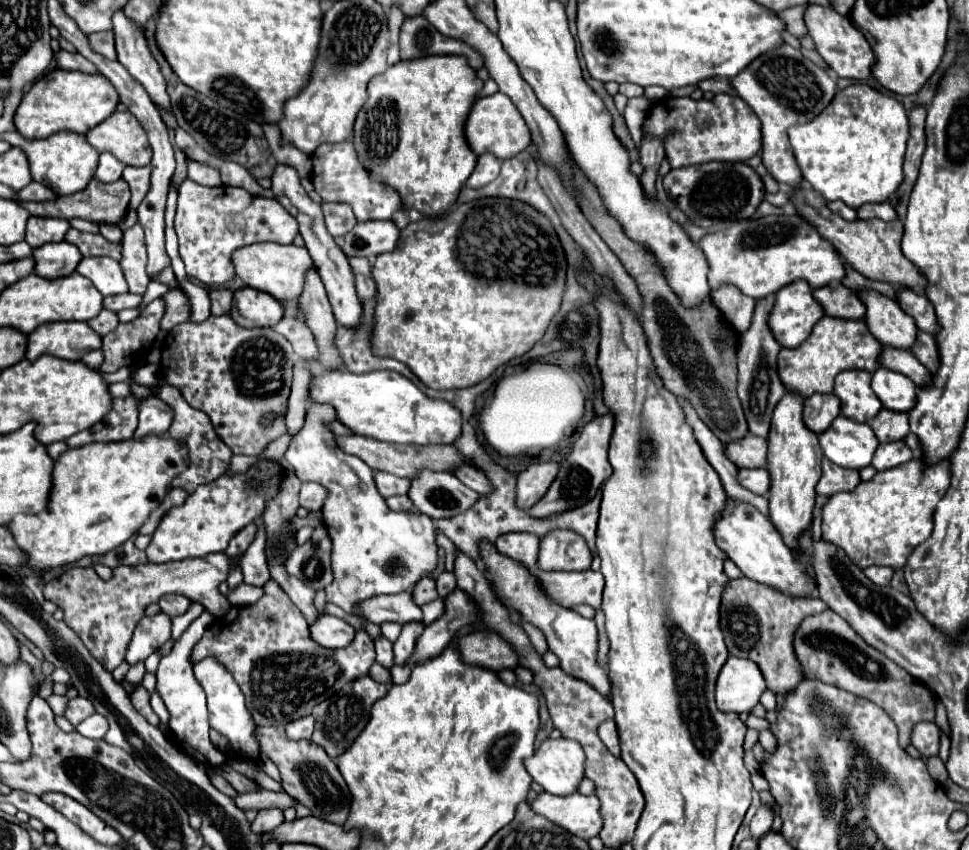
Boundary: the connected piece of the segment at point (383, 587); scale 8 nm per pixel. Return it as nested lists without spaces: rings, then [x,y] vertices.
[[[311,403],[309,411],[307,411],[305,425],[299,431],[299,435],[293,437],[293,441],[285,453],[285,459],[293,465],[297,477],[301,481],[315,481],[327,489],[327,499],[321,507],[325,529],[333,541],[333,549],[331,549],[333,583],[327,585],[327,589],[325,589],[327,601],[333,605],[339,605],[345,613],[363,619],[363,615],[357,611],[355,605],[359,605],[375,595],[395,595],[395,593],[409,591],[421,577],[429,575],[437,567],[437,561],[439,561],[439,555],[437,555],[439,547],[435,541],[437,527],[431,517],[427,517],[415,509],[393,511],[387,507],[385,499],[379,495],[379,491],[375,491],[373,471],[361,459],[355,459],[355,455],[343,455],[343,451],[339,451],[339,447],[335,447],[331,443],[331,439],[335,437],[327,429],[327,423],[331,419],[335,419],[335,411],[331,411],[331,407],[319,407],[317,403]]]

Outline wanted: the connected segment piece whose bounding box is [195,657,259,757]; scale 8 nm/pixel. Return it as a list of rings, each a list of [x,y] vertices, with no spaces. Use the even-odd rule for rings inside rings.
[[[205,657],[199,663],[195,663],[195,677],[197,681],[203,685],[205,693],[207,693],[207,707],[209,707],[209,723],[213,729],[217,729],[219,733],[223,733],[231,747],[241,753],[243,757],[257,757],[259,749],[255,743],[255,723],[251,719],[251,713],[245,707],[245,697],[239,689],[239,685],[235,683],[233,675],[223,667],[223,663],[219,663],[213,657]]]

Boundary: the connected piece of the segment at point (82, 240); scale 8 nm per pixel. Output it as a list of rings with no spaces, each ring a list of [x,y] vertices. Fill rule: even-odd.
[[[69,229],[65,235],[65,241],[73,243],[85,257],[113,257],[121,259],[121,243],[111,243],[103,235],[93,235],[93,233],[81,233],[77,229]]]

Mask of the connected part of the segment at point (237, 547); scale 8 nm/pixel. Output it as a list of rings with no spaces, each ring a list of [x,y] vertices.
[[[249,523],[249,525],[245,525],[243,529],[239,529],[239,531],[231,537],[229,547],[227,547],[229,559],[231,559],[231,557],[237,557],[237,555],[243,555],[243,553],[247,551],[247,547],[251,545],[251,541],[255,539],[255,531],[257,531],[255,525]]]

